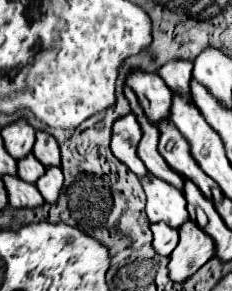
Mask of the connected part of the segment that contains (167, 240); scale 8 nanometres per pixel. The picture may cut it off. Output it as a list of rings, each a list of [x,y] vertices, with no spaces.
[[[150,224],[150,230],[154,234],[154,250],[160,256],[170,256],[170,252],[176,248],[178,244],[178,230],[170,228],[168,224]]]

